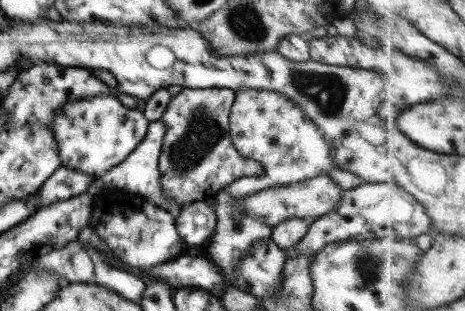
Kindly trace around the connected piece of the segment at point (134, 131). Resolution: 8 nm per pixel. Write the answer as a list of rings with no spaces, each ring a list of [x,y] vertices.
[[[114,94],[67,103],[58,111],[53,123],[61,167],[100,177],[136,150],[147,134],[148,126],[143,112],[126,108]]]

